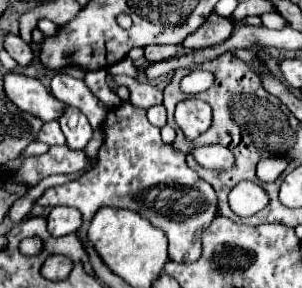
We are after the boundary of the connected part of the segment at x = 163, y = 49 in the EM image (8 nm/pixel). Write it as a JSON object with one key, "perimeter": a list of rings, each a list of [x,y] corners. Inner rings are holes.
{"perimeter":[[[147,46],[145,48],[145,60],[147,62],[161,62],[167,58],[173,58],[177,54],[177,46]]]}

